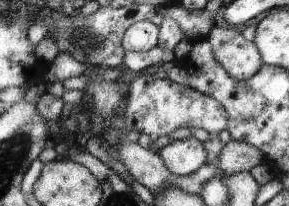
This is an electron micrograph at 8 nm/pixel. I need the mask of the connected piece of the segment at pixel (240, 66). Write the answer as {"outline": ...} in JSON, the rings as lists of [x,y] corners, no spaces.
{"outline":[[[216,23],[207,40],[214,45],[215,56],[235,80],[244,81],[257,75],[264,65],[253,41],[243,37],[235,27]]]}

